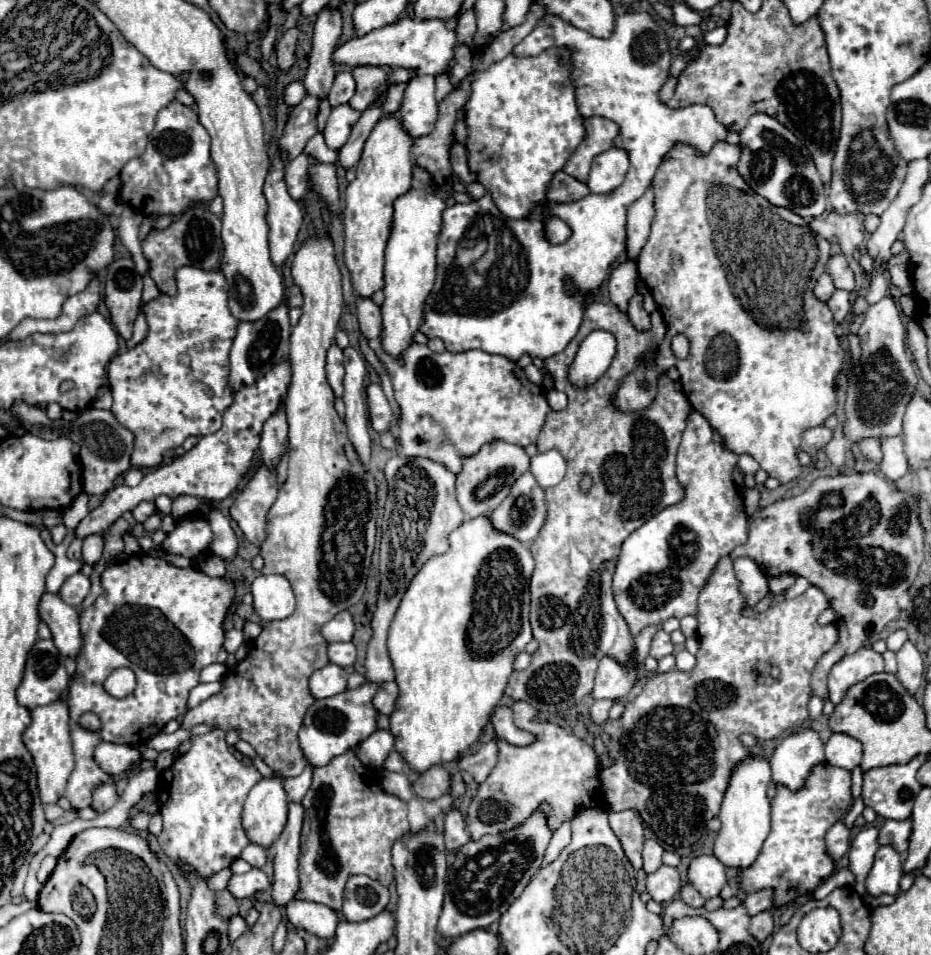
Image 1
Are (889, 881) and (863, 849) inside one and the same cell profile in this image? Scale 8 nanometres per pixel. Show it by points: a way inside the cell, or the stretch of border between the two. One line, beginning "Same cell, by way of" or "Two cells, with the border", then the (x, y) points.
Two cells, with the border (866, 894), (865, 881), (867, 880), (867, 875), (869, 874), (871, 867), (873, 866), (875, 853), (879, 850), (880, 846)

